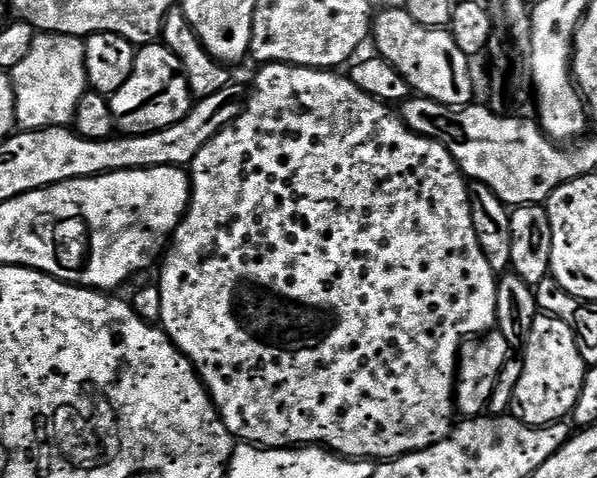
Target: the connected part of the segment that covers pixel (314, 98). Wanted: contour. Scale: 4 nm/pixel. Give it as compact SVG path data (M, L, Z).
M267 64L260 71L257 81L253 84L254 92L248 93L244 110L238 114L230 127L222 130L211 142L207 142L207 146L203 146L203 150L199 150L199 154L195 154L193 159L189 209L185 211L181 224L171 234L171 243L164 253L163 263L159 268L159 287L163 298L160 327L164 328L173 345L193 363L193 368L201 375L201 381L209 391L209 396L212 398L221 420L227 426L229 433L238 441L255 444L262 448L324 446L330 452L336 452L338 456L348 456L350 460L374 462L394 460L443 442L443 438L448 436L455 427L455 419L453 420L453 416L455 417L455 385L457 383L457 362L461 349L470 338L480 337L486 332L494 331L497 327L497 281L499 276L498 273L491 270L491 262L487 262L487 258L479 246L479 238L475 234L467 177L459 170L455 158L451 158L451 154L443 145L426 136L415 134L390 105L359 90L359 86L355 86L355 82L348 75L340 76L342 74L340 71L324 68L297 68L294 64Z

